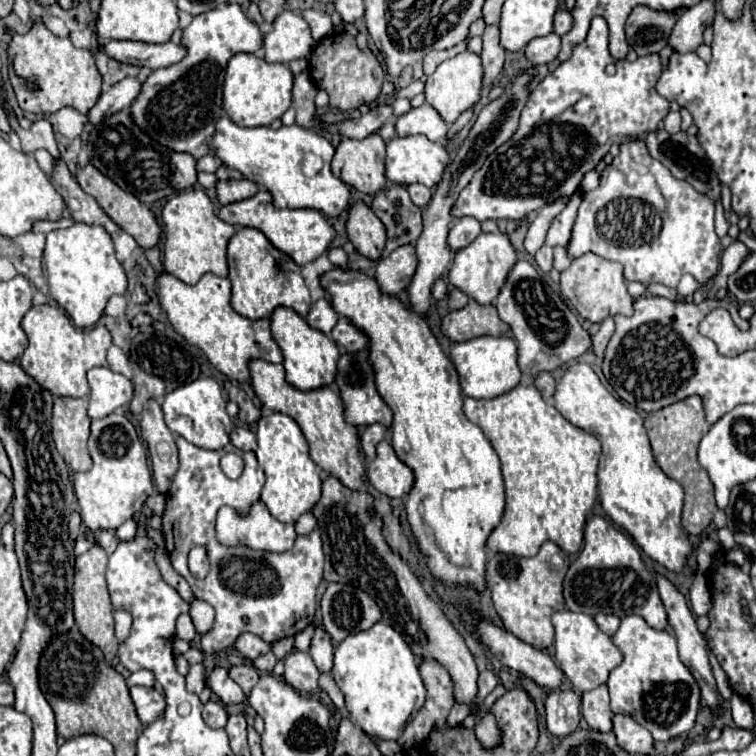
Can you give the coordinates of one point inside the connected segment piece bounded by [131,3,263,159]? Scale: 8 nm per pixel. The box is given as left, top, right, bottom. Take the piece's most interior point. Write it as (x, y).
(179, 105)

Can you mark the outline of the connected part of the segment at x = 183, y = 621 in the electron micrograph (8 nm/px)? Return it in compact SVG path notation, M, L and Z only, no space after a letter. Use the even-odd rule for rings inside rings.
M179 615L175 637L187 639L187 641L191 641L195 637L195 629L193 629L193 623L191 623L191 617L189 615Z

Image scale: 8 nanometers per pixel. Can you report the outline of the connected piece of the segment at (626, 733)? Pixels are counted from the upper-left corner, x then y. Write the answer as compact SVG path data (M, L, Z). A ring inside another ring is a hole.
M627 715L613 717L613 733L617 735L617 743L633 755L653 755L655 753L655 741L651 733Z

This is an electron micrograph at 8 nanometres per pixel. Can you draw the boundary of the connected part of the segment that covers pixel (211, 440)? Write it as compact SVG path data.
M199 377L171 393L165 395L163 401L165 423L173 433L179 433L189 443L199 445L203 449L219 451L229 443L229 433L233 429L233 421L227 415L227 403L221 395L221 387L211 377Z

